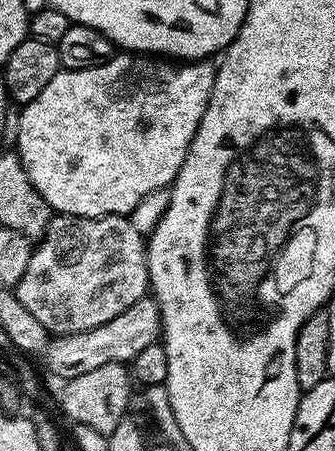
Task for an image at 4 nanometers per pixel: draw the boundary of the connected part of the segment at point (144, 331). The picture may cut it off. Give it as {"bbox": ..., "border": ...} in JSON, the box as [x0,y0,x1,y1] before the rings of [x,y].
{"bbox":[43,296,162,380],"border":[[[146,296],[135,300],[135,304],[127,308],[127,312],[119,312],[115,320],[99,324],[99,328],[50,337],[43,351],[43,357],[51,373],[58,374],[61,380],[68,380],[75,376],[83,376],[83,372],[91,372],[103,364],[112,362],[131,364],[135,356],[143,352],[143,348],[158,342],[162,334],[161,304],[156,298]]]}

